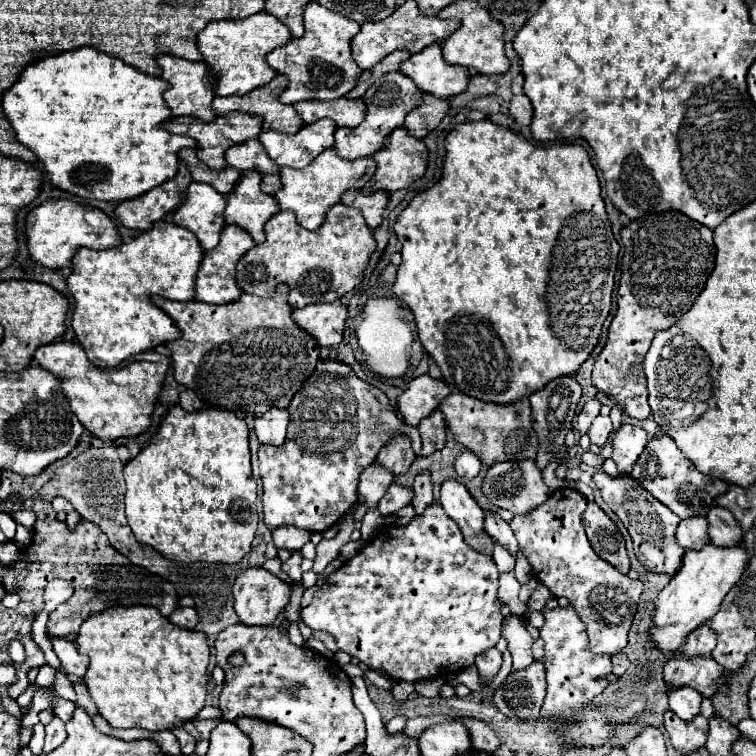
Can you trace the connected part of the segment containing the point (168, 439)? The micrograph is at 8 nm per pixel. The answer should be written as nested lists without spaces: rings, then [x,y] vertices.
[[[175,405],[163,419],[151,443],[131,459],[125,469],[125,511],[129,527],[141,545],[149,545],[177,563],[239,563],[249,551],[257,531],[257,483],[251,473],[249,429],[231,411],[209,409],[189,413]]]

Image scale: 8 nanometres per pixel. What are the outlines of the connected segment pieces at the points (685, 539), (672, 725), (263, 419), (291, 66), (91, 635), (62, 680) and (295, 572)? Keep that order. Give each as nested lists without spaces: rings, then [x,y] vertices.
[[[693,517],[691,521],[681,521],[681,527],[677,527],[677,543],[683,549],[693,549],[693,551],[699,551],[707,543],[711,543],[707,533],[707,519]]]
[[[667,711],[663,725],[671,737],[671,745],[679,753],[691,755],[697,749],[705,747],[707,733],[709,733],[709,721],[703,715],[697,715],[693,721],[685,723],[673,711]]]
[[[269,409],[255,419],[255,433],[263,445],[283,445],[289,413],[281,409]]]
[[[309,3],[305,7],[305,35],[293,39],[285,47],[279,47],[269,53],[267,61],[277,71],[289,77],[289,87],[281,95],[283,103],[299,103],[309,99],[337,99],[349,93],[363,69],[355,63],[351,53],[351,39],[359,33],[361,25],[335,13],[319,3]]]
[[[129,607],[129,609],[107,609],[97,617],[89,617],[81,625],[79,637],[75,641],[79,653],[91,659],[85,675],[85,685],[97,703],[101,717],[113,729],[141,727],[147,731],[165,731],[181,727],[185,721],[193,721],[205,705],[207,697],[207,665],[209,665],[209,645],[201,631],[187,631],[171,625],[167,617],[161,617],[157,609],[149,607]]]
[[[57,673],[57,679],[55,679],[55,693],[63,699],[69,699],[69,701],[75,701],[75,691],[73,691],[73,685],[71,681],[63,675],[63,673]]]
[[[297,551],[291,555],[289,561],[281,563],[281,571],[287,573],[289,577],[293,577],[293,583],[295,583],[295,585],[301,583],[301,569],[299,569],[299,565],[301,565],[301,555],[299,555]]]

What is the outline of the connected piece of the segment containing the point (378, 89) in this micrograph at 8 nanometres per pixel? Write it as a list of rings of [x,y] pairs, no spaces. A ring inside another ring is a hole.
[[[389,73],[381,77],[377,83],[369,87],[369,91],[363,95],[363,101],[367,105],[365,121],[355,129],[337,129],[335,137],[335,151],[339,157],[355,161],[359,157],[371,157],[385,145],[385,139],[393,133],[393,129],[401,127],[405,123],[405,117],[409,111],[413,111],[417,105],[423,103],[423,91],[403,73]]]

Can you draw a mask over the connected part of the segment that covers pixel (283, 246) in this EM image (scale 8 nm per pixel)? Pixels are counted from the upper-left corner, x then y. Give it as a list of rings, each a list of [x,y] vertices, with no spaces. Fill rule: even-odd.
[[[337,203],[331,207],[325,223],[315,229],[307,231],[303,229],[293,211],[279,211],[273,215],[265,225],[267,241],[251,249],[239,263],[237,263],[237,283],[243,289],[243,293],[259,295],[259,297],[271,297],[275,293],[275,287],[279,283],[287,283],[291,287],[289,291],[289,303],[293,307],[305,307],[309,303],[325,303],[341,299],[345,293],[353,291],[365,277],[365,269],[369,265],[369,257],[375,251],[377,243],[373,239],[373,231],[367,227],[361,211],[347,207],[343,203]]]

